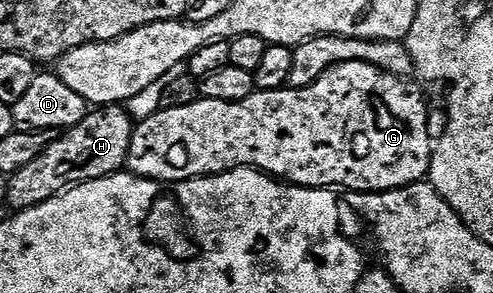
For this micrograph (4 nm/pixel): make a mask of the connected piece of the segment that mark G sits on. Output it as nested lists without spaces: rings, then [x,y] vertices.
[[[348,61],[332,65],[315,83],[302,89],[262,89],[243,99],[239,103],[227,103],[219,99],[202,97],[195,103],[187,103],[187,107],[161,108],[157,113],[145,120],[136,122],[131,147],[129,148],[128,172],[145,177],[149,181],[189,181],[193,177],[215,177],[219,173],[229,173],[238,167],[248,167],[268,173],[274,179],[280,179],[291,185],[303,185],[306,189],[328,189],[340,187],[345,191],[358,193],[384,193],[390,189],[405,189],[409,185],[424,182],[429,176],[429,161],[433,157],[434,138],[429,138],[429,105],[412,80],[396,77],[371,63]]]

